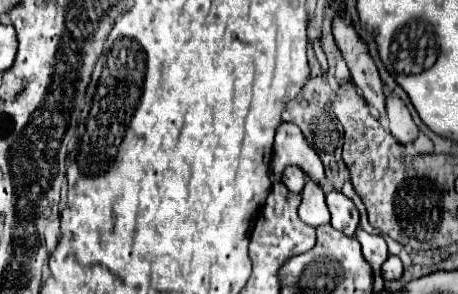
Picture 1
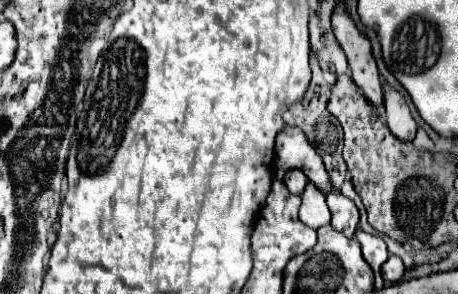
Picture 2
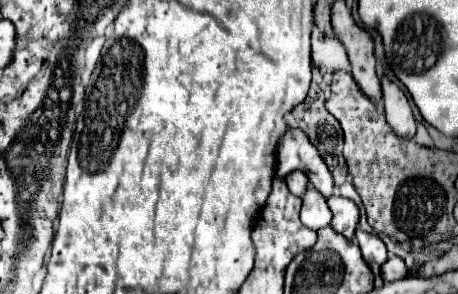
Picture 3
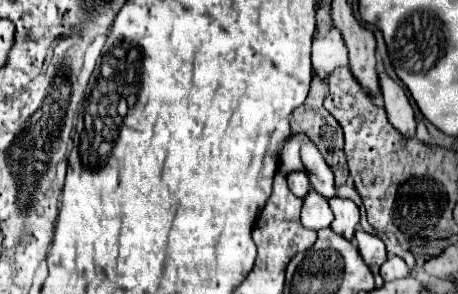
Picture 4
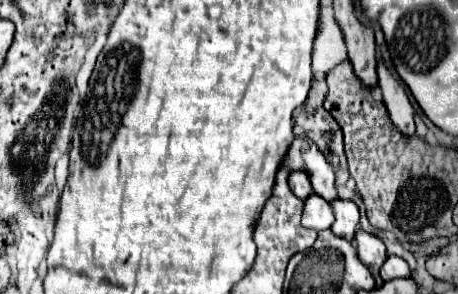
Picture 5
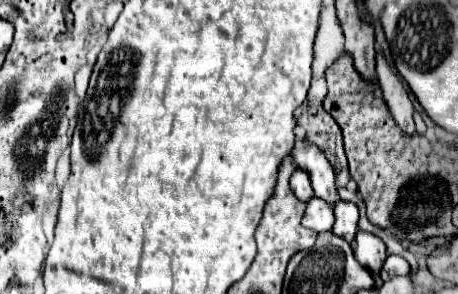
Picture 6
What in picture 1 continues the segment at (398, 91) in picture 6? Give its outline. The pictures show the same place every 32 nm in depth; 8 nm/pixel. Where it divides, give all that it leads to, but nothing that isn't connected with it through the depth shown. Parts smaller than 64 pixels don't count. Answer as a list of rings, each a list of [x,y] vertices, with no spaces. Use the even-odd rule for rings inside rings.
[[[388,92],[388,96],[386,96],[386,118],[388,118],[388,128],[390,128],[392,136],[400,144],[414,142],[414,138],[418,136],[418,126],[414,124],[406,104],[394,92]]]

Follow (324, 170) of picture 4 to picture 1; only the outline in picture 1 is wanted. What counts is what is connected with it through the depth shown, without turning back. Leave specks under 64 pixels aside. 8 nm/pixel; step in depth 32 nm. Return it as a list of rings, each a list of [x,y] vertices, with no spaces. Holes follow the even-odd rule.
[[[284,122],[276,130],[274,158],[270,163],[270,180],[272,183],[281,181],[282,172],[286,166],[298,166],[306,176],[310,176],[320,186],[326,180],[320,156],[306,142],[300,128],[296,124],[288,124],[288,122]]]

